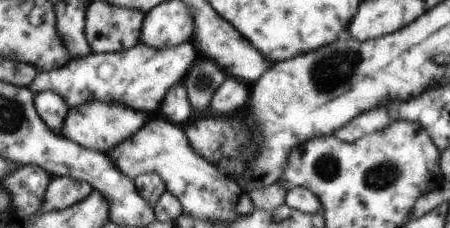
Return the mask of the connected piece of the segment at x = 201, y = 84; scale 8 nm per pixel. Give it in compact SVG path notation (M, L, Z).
M200 57L195 61L194 72L189 72L182 82L190 92L189 101L194 104L194 110L208 110L208 102L224 78L226 74L211 59Z

